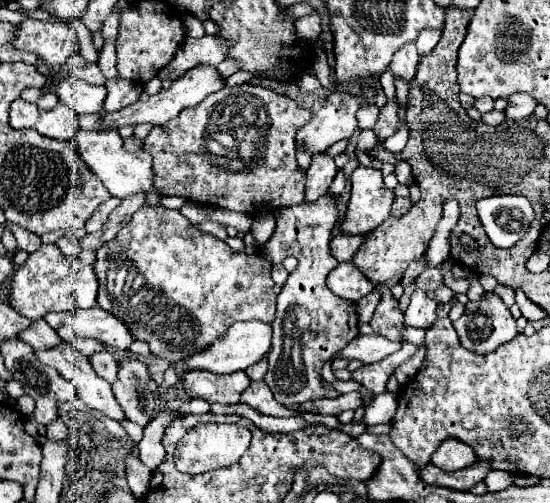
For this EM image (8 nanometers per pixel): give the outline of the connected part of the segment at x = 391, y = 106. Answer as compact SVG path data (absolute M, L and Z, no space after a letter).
M387 102L387 106L379 114L379 120L377 120L373 132L375 132L377 140L383 142L403 126L405 126L405 122L399 118L399 106L395 102Z

